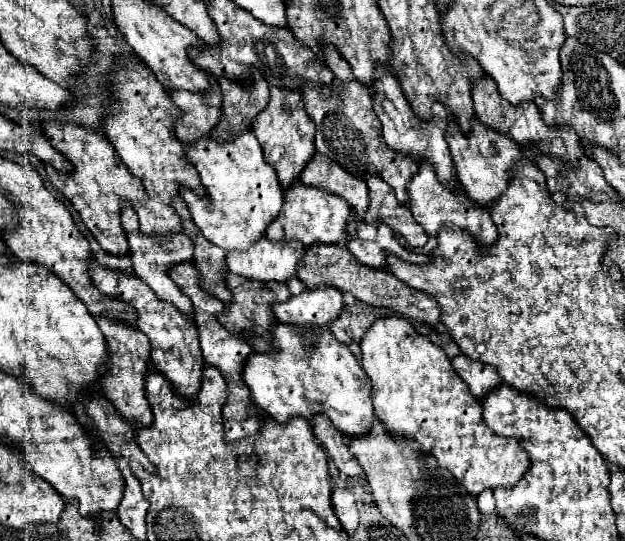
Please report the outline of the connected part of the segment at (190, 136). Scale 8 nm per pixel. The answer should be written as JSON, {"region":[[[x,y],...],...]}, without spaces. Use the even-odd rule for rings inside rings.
{"region":[[[215,75],[209,77],[209,89],[203,93],[191,91],[169,91],[171,101],[181,109],[181,117],[175,121],[175,135],[183,143],[193,143],[203,135],[209,135],[211,129],[219,123],[221,117],[221,95]]]}

